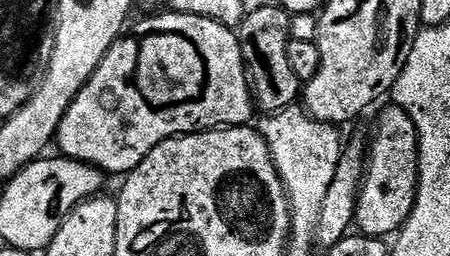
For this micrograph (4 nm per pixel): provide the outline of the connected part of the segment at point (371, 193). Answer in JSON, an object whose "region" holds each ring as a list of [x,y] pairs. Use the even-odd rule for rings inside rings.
{"region":[[[388,104],[388,107],[380,114],[380,119],[376,122],[376,135],[372,138],[372,146],[370,142],[370,149],[366,154],[366,169],[364,172],[364,181],[360,183],[360,197],[356,200],[356,221],[354,223],[355,229],[359,231],[361,235],[370,238],[379,238],[381,240],[387,239],[389,236],[395,235],[399,231],[400,227],[408,221],[410,212],[414,208],[416,203],[416,184],[420,180],[420,137],[416,134],[414,128],[414,120],[410,120],[410,116],[402,109],[401,106],[395,104]]]}

